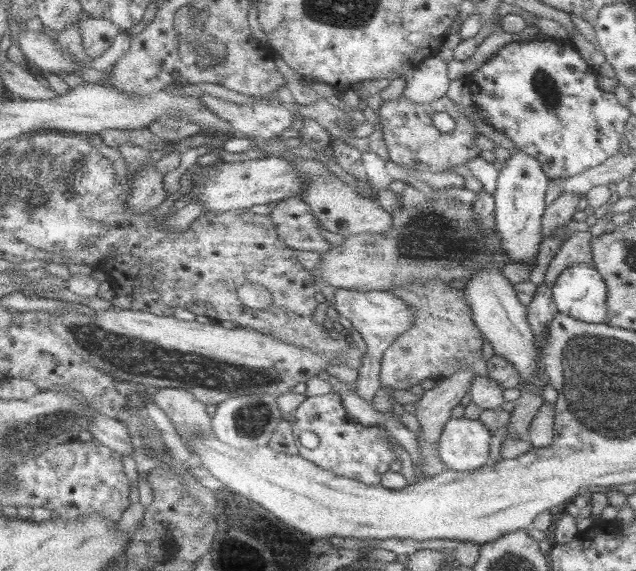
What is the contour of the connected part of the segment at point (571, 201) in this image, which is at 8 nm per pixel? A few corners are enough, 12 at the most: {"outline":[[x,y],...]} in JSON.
{"outline":[[564,193],[543,216],[543,235],[550,237],[573,220],[580,193]]}

